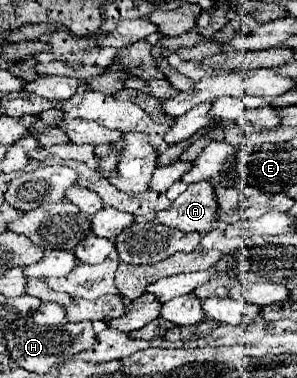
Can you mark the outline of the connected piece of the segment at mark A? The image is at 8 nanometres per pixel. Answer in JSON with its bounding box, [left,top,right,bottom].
[158,182,218,232]

